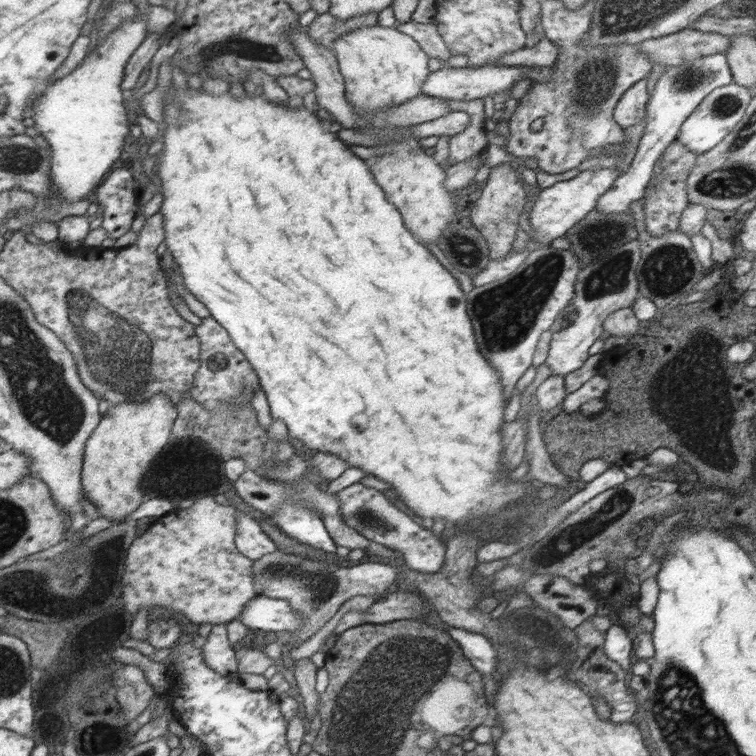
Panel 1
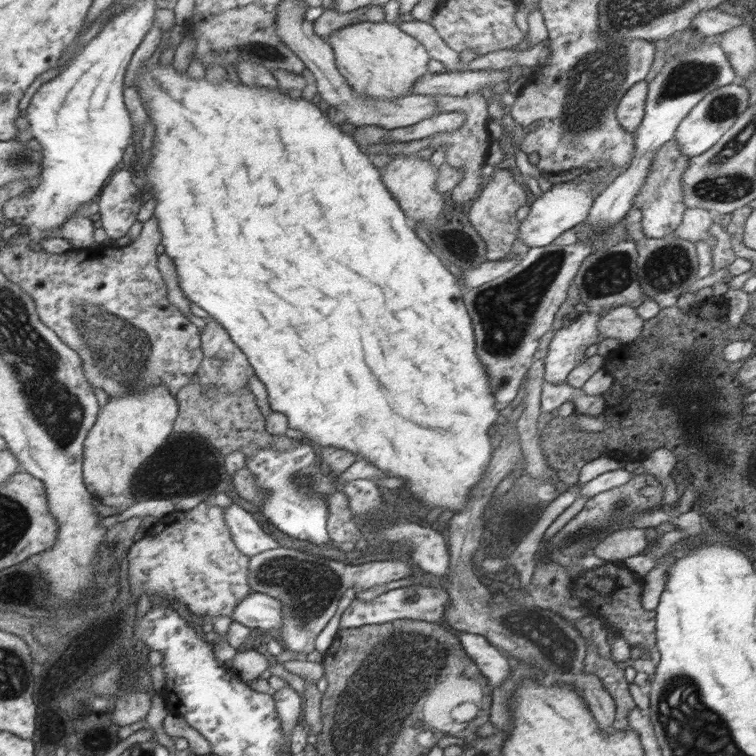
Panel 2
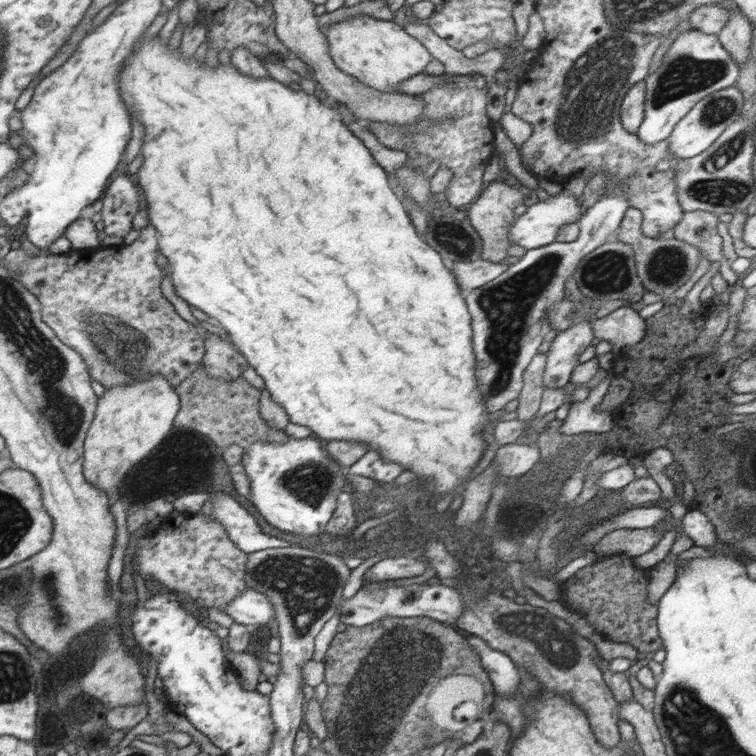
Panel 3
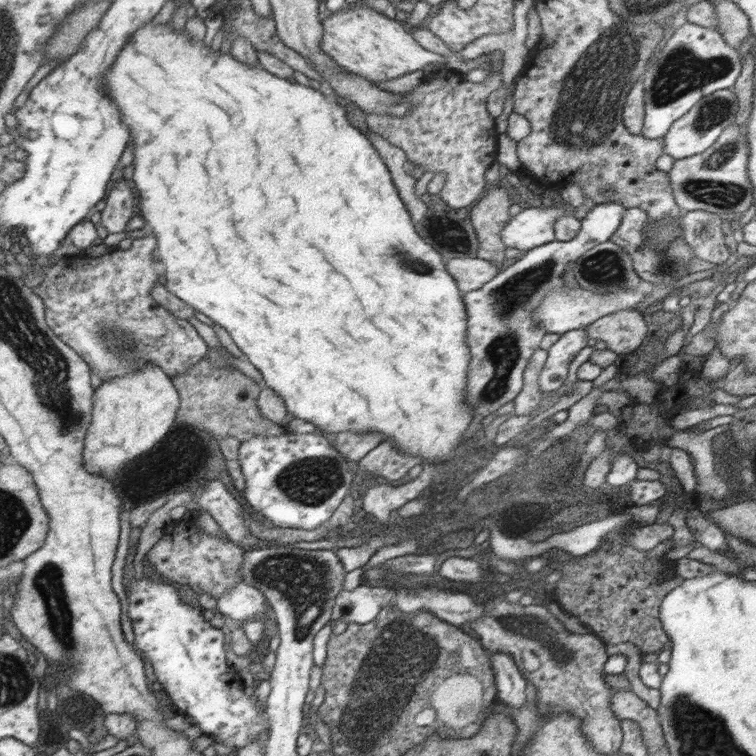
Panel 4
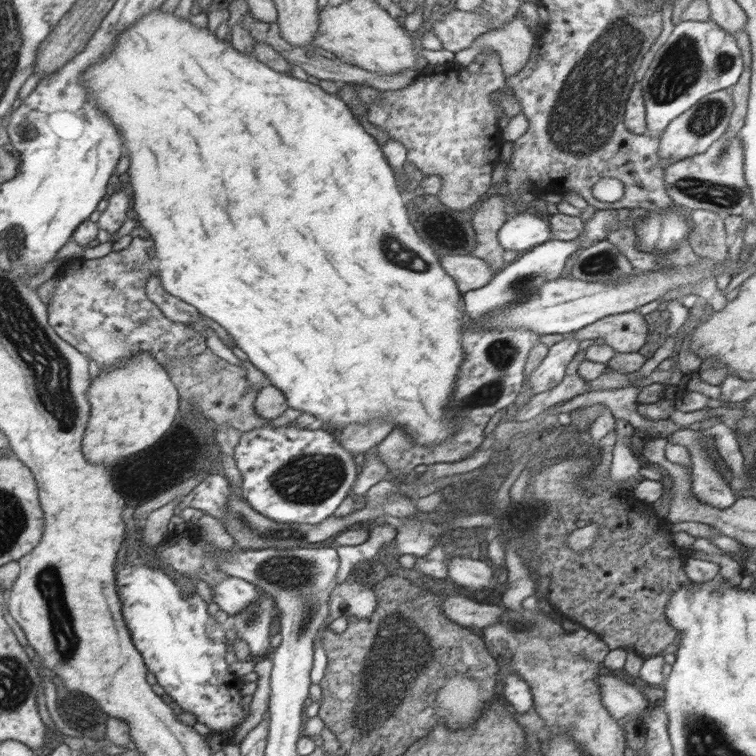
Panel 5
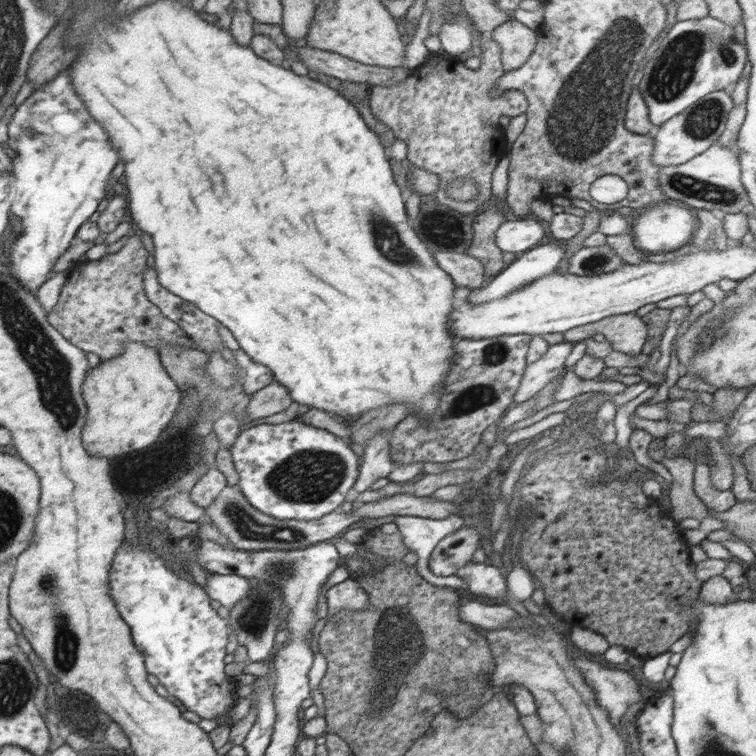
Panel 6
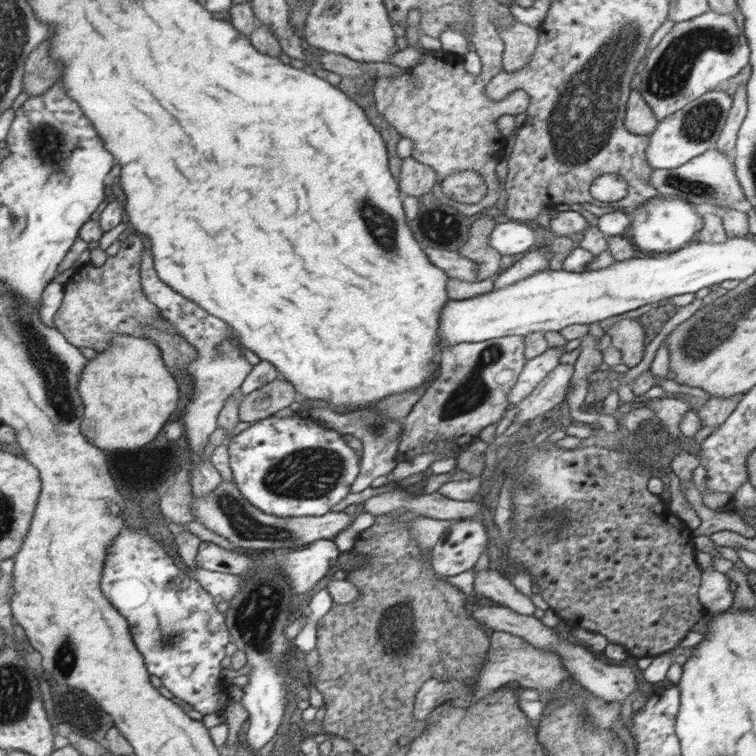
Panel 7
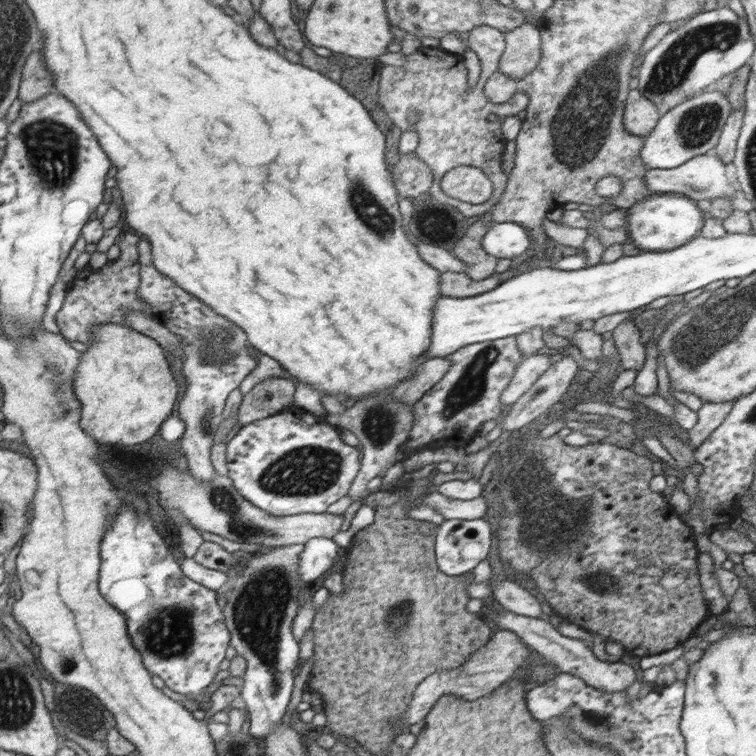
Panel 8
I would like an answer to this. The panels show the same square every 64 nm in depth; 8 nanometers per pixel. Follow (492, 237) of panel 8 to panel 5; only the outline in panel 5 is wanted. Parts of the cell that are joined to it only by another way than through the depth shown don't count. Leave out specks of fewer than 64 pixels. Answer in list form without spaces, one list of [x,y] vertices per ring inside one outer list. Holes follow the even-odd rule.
[[[522,209],[520,214],[512,215],[498,231],[497,237],[504,250],[530,250],[551,239],[549,217],[534,209]]]

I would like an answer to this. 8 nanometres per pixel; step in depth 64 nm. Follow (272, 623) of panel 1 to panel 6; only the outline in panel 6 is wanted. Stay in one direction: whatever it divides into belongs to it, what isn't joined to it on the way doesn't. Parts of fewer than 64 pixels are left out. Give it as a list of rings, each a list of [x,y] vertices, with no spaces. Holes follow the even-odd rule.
[[[207,573],[205,592],[212,601],[220,602],[230,609],[248,595],[252,583],[247,578],[236,575]]]

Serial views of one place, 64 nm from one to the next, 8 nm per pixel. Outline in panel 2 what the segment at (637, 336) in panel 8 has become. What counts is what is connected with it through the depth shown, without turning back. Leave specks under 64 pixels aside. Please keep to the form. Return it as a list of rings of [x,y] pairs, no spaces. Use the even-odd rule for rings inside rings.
[[[624,305],[612,309],[599,320],[599,334],[605,338],[617,338],[620,344],[632,342],[641,332],[645,320],[638,316],[635,308]]]

